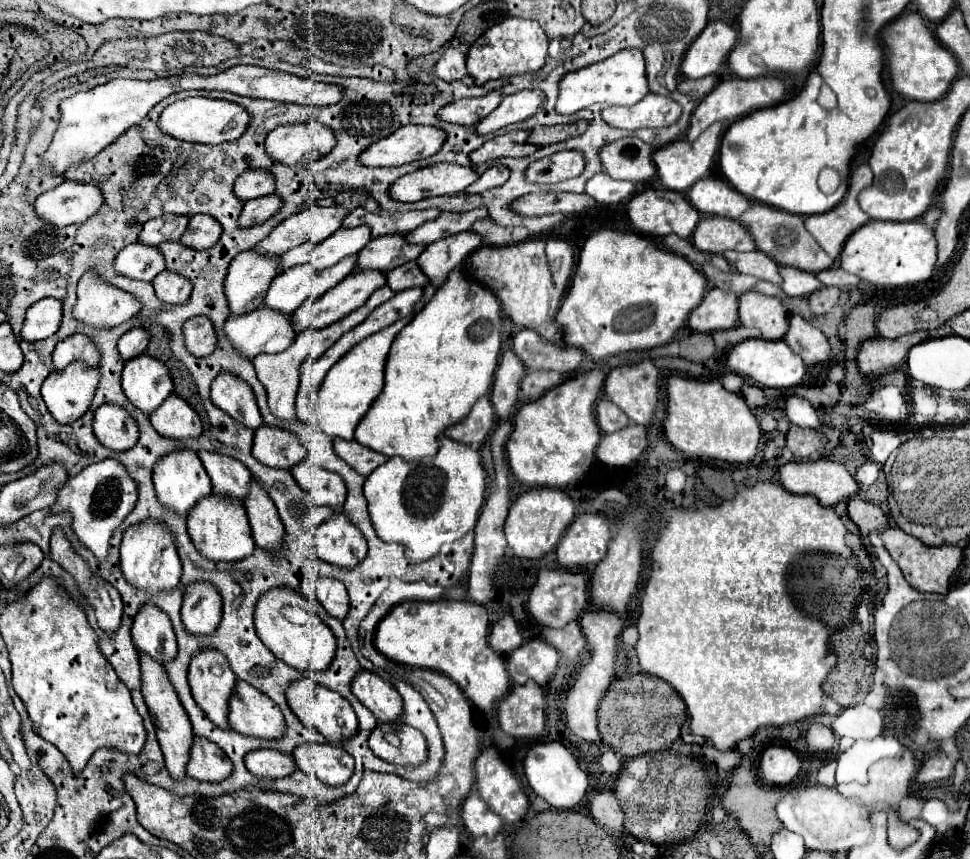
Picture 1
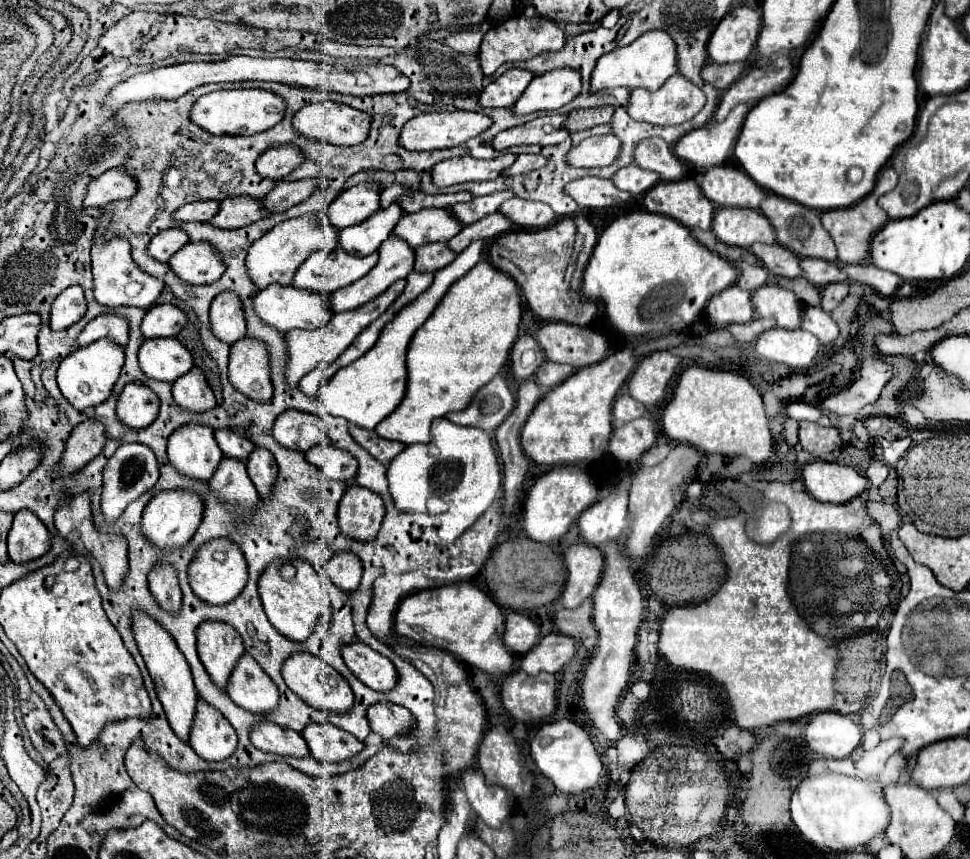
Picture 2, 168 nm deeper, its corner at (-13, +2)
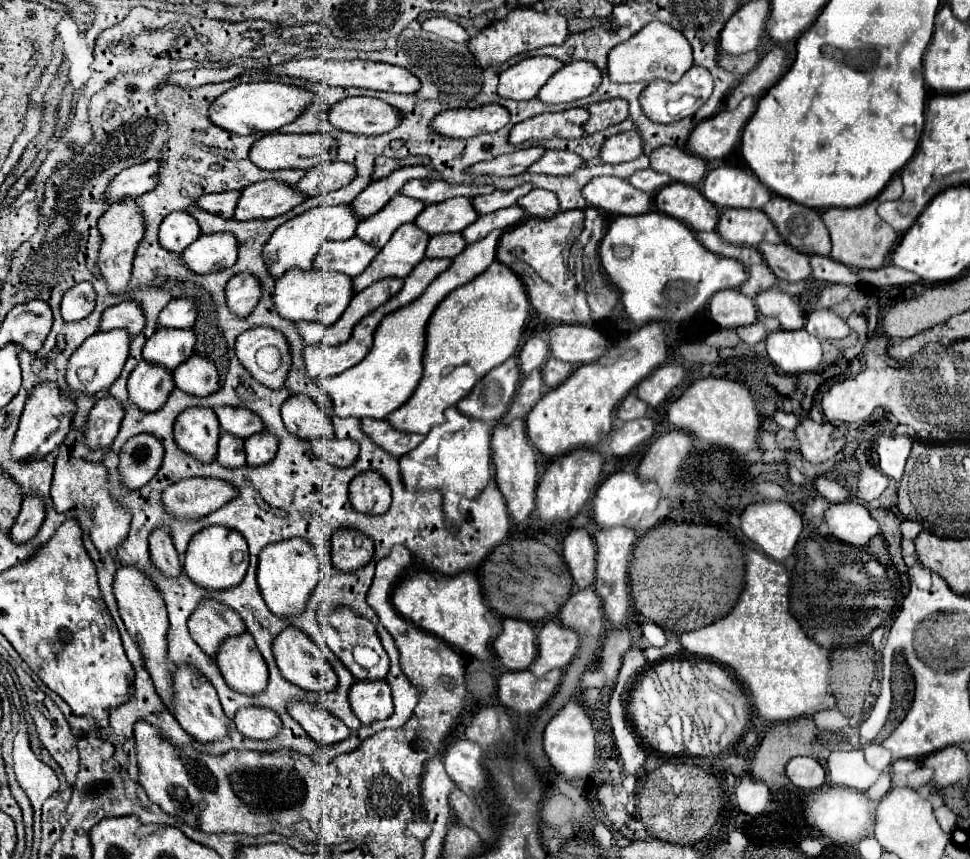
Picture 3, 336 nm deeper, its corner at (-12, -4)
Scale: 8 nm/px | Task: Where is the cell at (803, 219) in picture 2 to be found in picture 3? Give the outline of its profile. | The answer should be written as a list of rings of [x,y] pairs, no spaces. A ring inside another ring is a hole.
[[[772,196],[762,210],[774,222],[786,244],[808,256],[830,256],[830,236],[818,210],[796,204],[782,196]]]

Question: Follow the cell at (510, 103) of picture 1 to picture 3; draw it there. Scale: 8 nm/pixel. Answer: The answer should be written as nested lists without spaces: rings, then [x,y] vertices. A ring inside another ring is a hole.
[[[590,62],[564,64],[540,88],[538,100],[544,104],[564,104],[590,96],[602,80],[600,70]]]

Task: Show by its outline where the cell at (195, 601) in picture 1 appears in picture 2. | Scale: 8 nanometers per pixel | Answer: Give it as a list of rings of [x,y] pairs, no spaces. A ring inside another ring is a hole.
[[[213,538],[213,540],[199,546],[195,558],[189,562],[187,576],[189,576],[189,584],[191,584],[193,592],[203,602],[227,604],[227,602],[235,600],[241,594],[241,590],[245,588],[245,584],[247,584],[247,562],[245,562],[243,552],[239,550],[239,546],[233,540],[229,540],[229,538]],[[217,550],[225,552],[225,560],[215,560],[213,558],[213,554]]]

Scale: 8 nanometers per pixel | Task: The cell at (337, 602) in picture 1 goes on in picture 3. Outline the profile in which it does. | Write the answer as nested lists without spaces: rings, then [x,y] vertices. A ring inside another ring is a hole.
[[[338,530],[332,536],[332,566],[338,572],[356,572],[372,560],[372,540],[354,530]]]

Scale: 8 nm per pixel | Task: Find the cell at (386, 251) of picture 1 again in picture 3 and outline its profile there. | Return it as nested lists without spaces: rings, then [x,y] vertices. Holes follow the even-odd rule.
[[[454,198],[440,204],[426,206],[420,216],[416,216],[414,224],[424,230],[428,236],[448,234],[448,232],[462,232],[470,226],[478,214],[472,212],[472,204],[468,198]]]

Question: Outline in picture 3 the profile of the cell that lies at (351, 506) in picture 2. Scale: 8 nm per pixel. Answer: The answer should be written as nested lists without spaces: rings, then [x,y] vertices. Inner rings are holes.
[[[366,472],[350,482],[348,498],[356,512],[380,516],[390,508],[390,486],[376,472]]]

